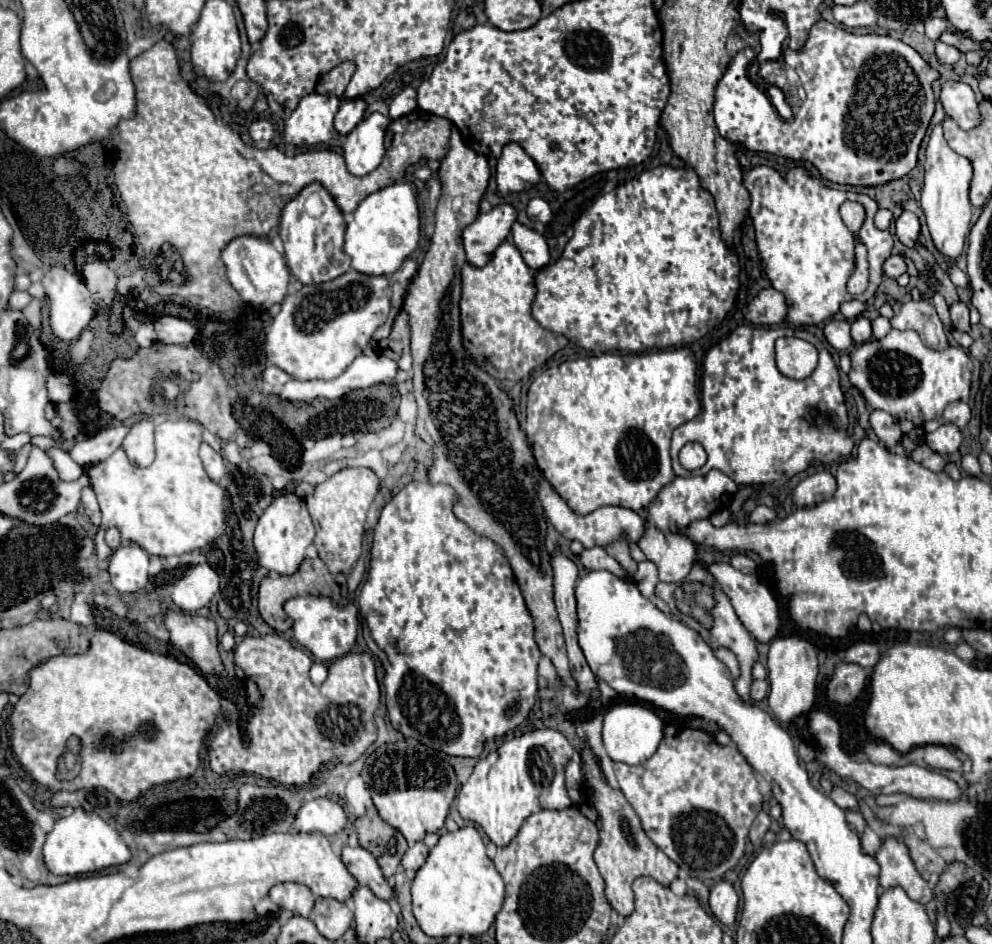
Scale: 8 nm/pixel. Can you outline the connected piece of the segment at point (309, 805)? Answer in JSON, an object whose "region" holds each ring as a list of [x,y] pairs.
{"region":[[[316,798],[304,802],[296,812],[292,828],[298,832],[322,832],[322,834],[336,834],[344,828],[346,814],[340,804],[328,798]]]}

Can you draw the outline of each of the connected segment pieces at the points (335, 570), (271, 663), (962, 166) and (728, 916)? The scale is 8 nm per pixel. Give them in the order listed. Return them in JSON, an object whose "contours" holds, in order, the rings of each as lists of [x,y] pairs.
{"contours":[[[[346,468],[318,484],[314,494],[306,498],[308,512],[316,524],[314,544],[332,574],[346,574],[360,558],[366,514],[376,498],[378,488],[380,478],[370,468]]],[[[278,634],[260,636],[260,638],[246,636],[234,648],[234,658],[236,664],[244,668],[248,678],[252,718],[246,724],[246,734],[250,742],[248,744],[242,742],[242,732],[236,728],[236,724],[228,724],[226,728],[220,728],[210,744],[210,766],[214,772],[218,774],[250,772],[274,780],[282,786],[302,786],[310,782],[310,776],[316,774],[324,762],[340,760],[344,764],[352,764],[376,740],[374,712],[380,706],[380,684],[376,678],[376,662],[372,654],[360,652],[360,654],[346,654],[342,658],[336,658],[328,668],[326,682],[320,686],[314,686],[308,678],[312,666],[309,654],[305,650],[296,650],[286,638]]],[[[936,126],[926,146],[926,182],[922,188],[920,206],[926,214],[926,224],[934,248],[946,260],[952,262],[962,254],[966,234],[970,232],[970,218],[972,218],[972,204],[968,202],[970,178],[972,178],[972,166],[968,158],[950,150],[943,136],[942,126]]],[[[720,880],[710,892],[710,910],[726,926],[732,926],[736,922],[738,902],[740,902],[740,898],[738,898],[736,890],[726,880]]]]}

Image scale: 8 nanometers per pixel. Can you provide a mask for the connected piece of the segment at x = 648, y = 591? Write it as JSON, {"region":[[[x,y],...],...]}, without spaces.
{"region":[[[644,560],[644,562],[638,564],[638,572],[634,576],[634,582],[636,582],[638,590],[646,598],[650,598],[650,600],[656,598],[654,590],[656,590],[656,584],[658,584],[658,570],[656,570],[656,566],[650,560]]]}

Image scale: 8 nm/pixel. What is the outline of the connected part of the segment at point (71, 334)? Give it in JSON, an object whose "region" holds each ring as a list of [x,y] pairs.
{"region":[[[50,268],[44,274],[42,284],[44,284],[46,296],[50,300],[50,328],[52,328],[52,334],[60,340],[66,340],[66,342],[78,338],[80,332],[88,326],[88,320],[96,312],[96,304],[88,296],[88,288],[84,286],[84,282],[76,274],[68,272],[66,268]]]}

